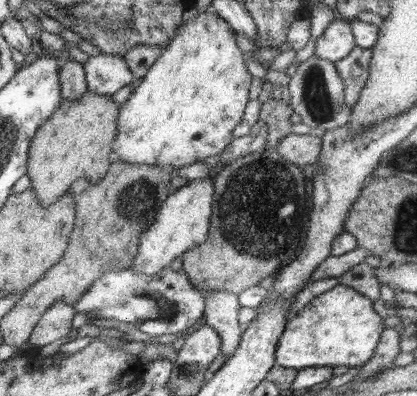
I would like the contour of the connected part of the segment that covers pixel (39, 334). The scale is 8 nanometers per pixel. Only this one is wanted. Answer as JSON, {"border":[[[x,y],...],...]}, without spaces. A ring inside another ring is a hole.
{"border":[[[61,301],[49,306],[37,322],[28,342],[37,349],[65,338],[71,331],[76,313],[73,306],[65,305]]]}

